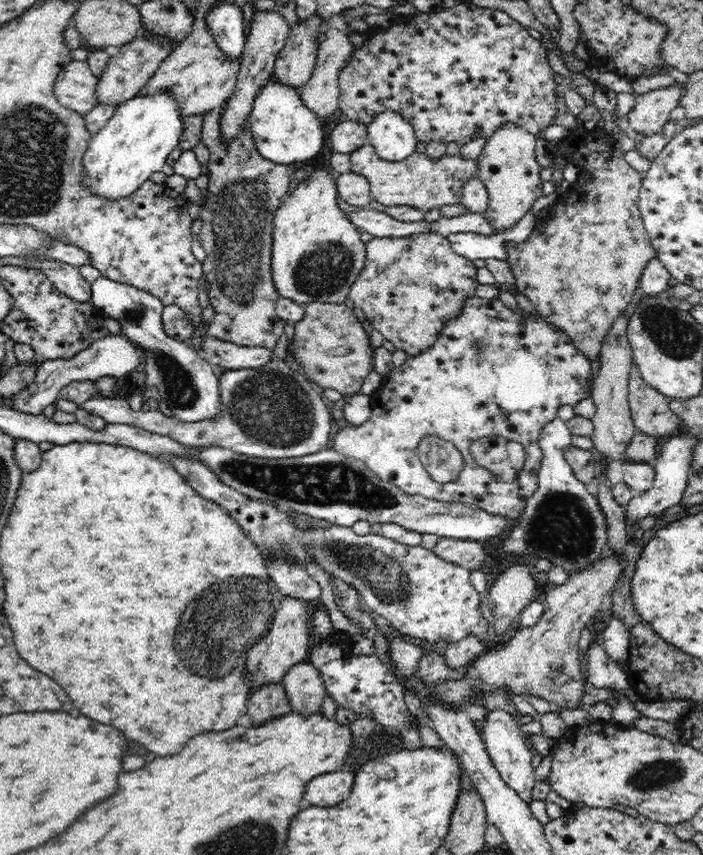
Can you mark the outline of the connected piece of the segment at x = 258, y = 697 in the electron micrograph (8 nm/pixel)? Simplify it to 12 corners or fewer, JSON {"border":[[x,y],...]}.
{"border":[[282,683],[250,693],[246,713],[264,725],[292,713]]}

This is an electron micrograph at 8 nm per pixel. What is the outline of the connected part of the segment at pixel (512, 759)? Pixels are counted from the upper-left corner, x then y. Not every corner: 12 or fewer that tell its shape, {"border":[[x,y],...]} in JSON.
{"border":[[485,714],[480,736],[494,768],[528,805],[537,779],[520,718]]}

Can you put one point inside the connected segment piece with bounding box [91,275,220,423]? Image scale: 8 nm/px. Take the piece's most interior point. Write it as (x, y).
(188, 387)

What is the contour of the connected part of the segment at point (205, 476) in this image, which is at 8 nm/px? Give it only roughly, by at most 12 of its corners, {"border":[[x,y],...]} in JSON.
{"border":[[202,461],[167,462],[267,562],[317,564],[429,643],[474,636],[467,568],[370,531],[298,527]]}

